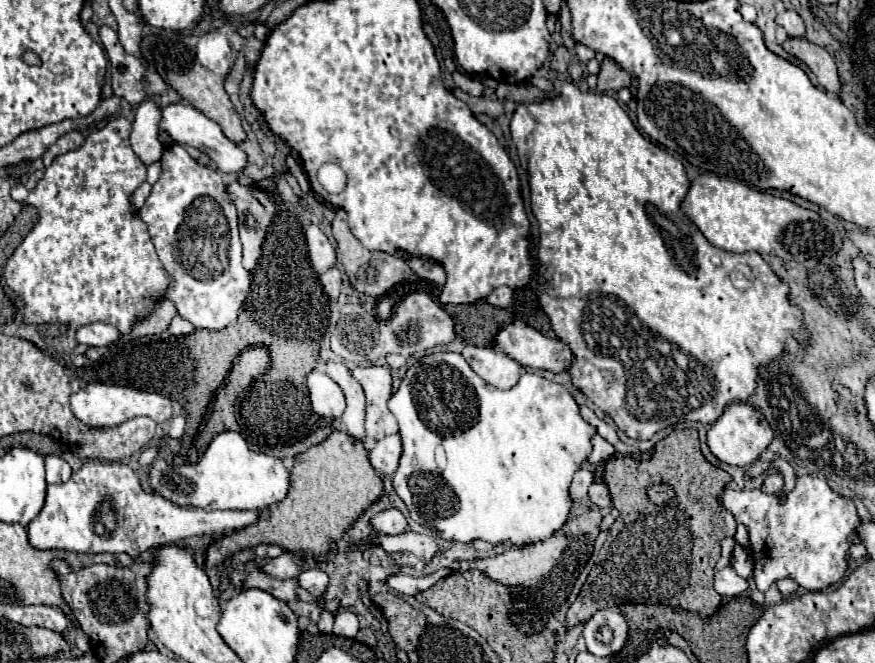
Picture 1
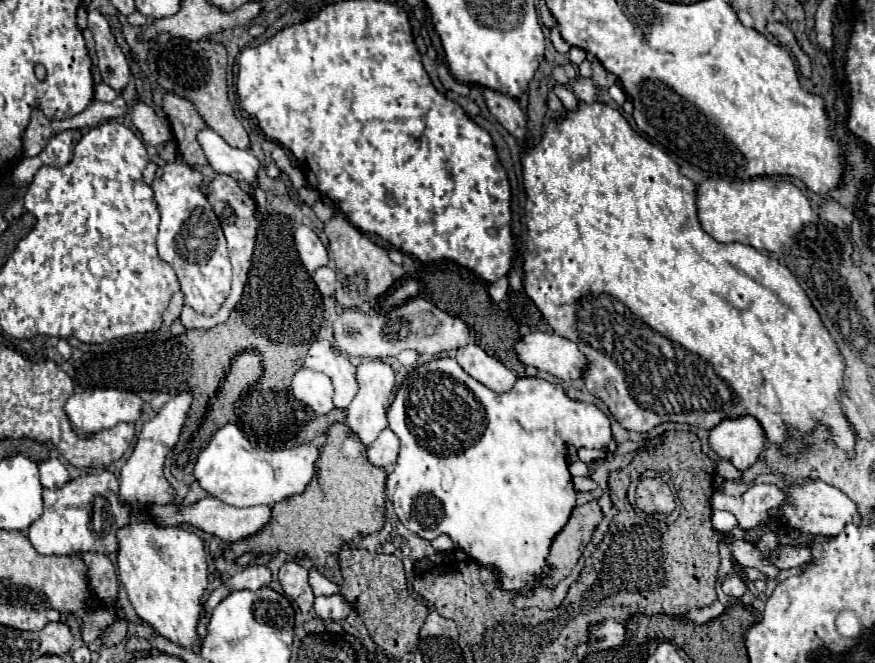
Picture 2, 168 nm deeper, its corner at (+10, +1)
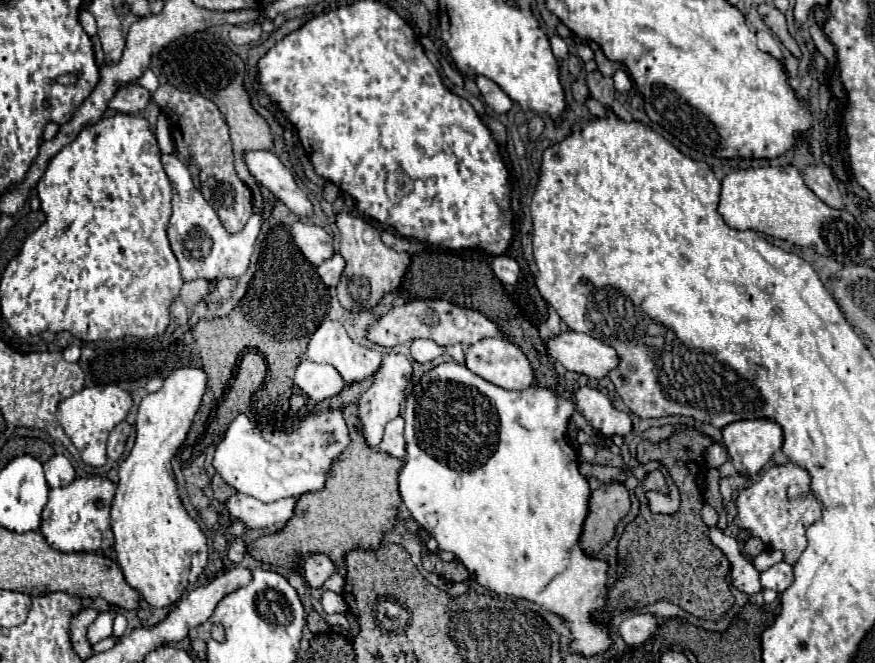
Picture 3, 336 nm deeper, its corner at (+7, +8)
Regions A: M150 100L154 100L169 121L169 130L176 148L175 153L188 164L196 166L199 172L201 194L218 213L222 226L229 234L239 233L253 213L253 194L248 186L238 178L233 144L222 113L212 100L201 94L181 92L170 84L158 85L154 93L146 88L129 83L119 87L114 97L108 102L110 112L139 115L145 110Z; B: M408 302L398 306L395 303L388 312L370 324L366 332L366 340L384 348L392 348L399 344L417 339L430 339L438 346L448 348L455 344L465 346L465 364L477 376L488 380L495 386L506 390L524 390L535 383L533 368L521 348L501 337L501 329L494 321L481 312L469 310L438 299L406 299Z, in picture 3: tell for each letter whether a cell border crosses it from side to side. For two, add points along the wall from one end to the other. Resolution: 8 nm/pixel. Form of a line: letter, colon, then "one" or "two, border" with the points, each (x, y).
A: one
B: two, border (500, 337), (491, 336), (483, 338), (465, 346)

